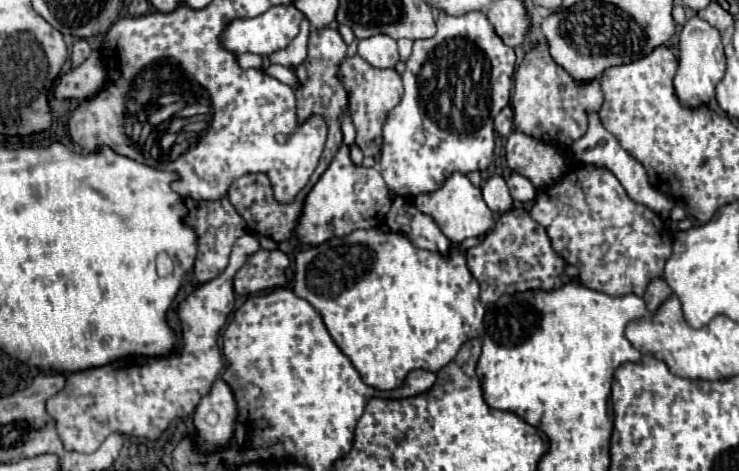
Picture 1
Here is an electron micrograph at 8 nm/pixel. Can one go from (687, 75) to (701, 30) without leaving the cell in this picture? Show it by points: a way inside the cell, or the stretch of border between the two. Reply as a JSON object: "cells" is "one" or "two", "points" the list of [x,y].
{"cells":"one","points":[[691,53]]}

